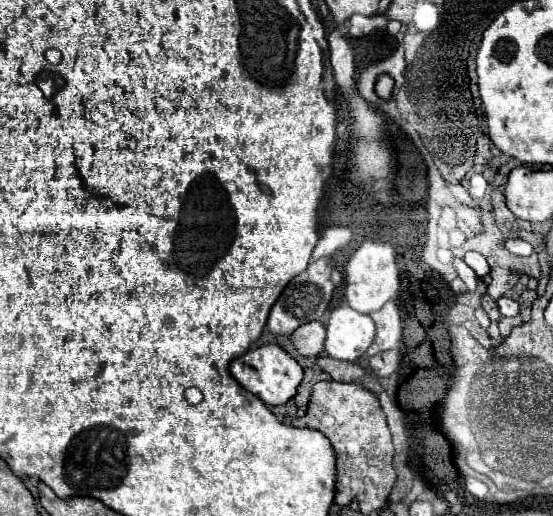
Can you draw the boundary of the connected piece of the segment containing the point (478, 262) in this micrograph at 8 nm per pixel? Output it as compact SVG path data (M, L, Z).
M466 252L464 256L464 262L476 272L476 276L484 278L486 274L490 274L490 266L487 260L484 260L484 256L480 256L478 252Z

